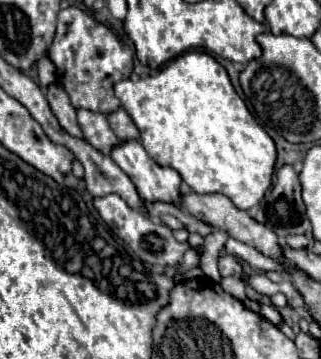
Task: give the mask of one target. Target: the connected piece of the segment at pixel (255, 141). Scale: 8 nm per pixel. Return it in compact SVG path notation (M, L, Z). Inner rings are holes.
M185 52L171 60L155 76L139 80L121 80L115 84L115 94L121 100L123 108L133 118L141 134L141 144L145 152L161 166L175 168L183 182L199 194L221 192L233 200L241 210L255 206L267 188L271 186L271 176L275 168L275 142L271 136L257 124L253 114L247 110L245 102L237 96L227 70L207 52Z

